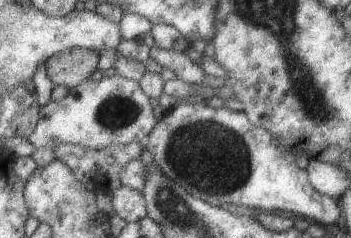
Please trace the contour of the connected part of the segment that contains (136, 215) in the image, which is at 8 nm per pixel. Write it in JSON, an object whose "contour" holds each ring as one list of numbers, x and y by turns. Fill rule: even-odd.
{"contour":[[121,185,111,193,114,212,127,222,137,222,148,216,148,206,143,192]]}

